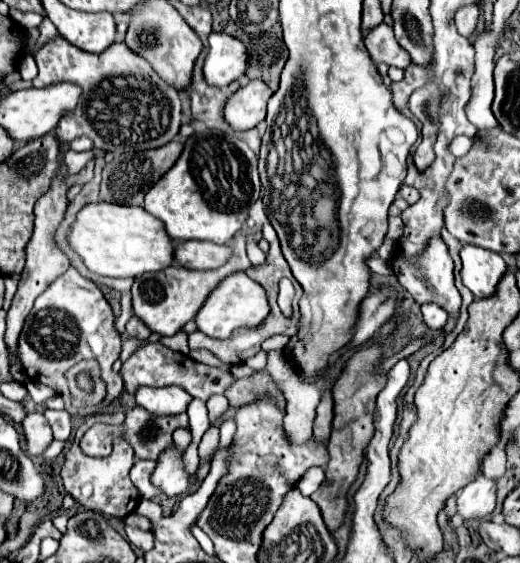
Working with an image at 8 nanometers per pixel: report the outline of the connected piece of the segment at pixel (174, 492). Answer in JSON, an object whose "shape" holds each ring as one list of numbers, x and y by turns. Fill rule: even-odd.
{"shape":[[176,443,166,447,158,461,156,469,152,473,152,485,162,491,166,497,178,497,178,495,188,495,190,487,194,485,194,475,190,475,184,469,184,453,178,451]]}

